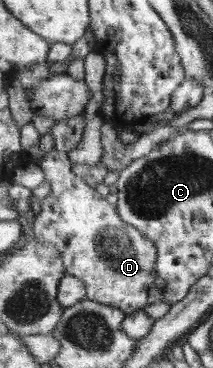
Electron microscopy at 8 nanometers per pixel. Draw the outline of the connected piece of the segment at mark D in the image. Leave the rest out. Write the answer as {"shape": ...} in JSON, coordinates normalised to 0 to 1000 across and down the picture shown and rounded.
{"shape":[[[249,402],[211,429],[192,429],[160,457],[207,476],[230,497],[239,522],[192,546],[188,579],[155,606],[160,636],[174,647],[221,649],[268,666],[296,688],[296,715],[324,747],[357,750],[399,766],[408,807],[502,832],[559,834],[592,853],[662,845],[700,826],[765,818],[765,791],[737,777],[737,701],[746,677],[728,660],[671,639],[653,617],[577,601],[559,584],[554,560],[521,554],[493,533],[460,527],[380,478],[333,467],[338,440],[315,410]]]}

